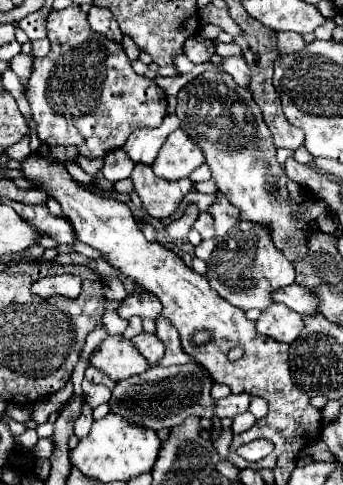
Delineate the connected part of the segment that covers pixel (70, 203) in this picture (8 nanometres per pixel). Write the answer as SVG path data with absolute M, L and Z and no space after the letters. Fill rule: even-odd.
M31 155L23 161L23 175L39 185L47 195L55 197L61 207L63 215L75 227L77 239L95 247L103 253L113 267L121 273L133 277L141 287L157 295L163 303L163 317L167 317L181 335L181 347L189 353L197 363L205 365L215 383L225 383L231 387L233 393L249 393L261 395L269 403L267 417L259 419L249 431L237 435L231 445L229 461L239 469L271 469L277 463L277 457L285 451L301 451L305 447L303 439L317 439L321 435L321 411L311 405L311 399L293 385L289 373L289 349L285 343L271 341L255 331L255 321L247 321L245 313L233 305L229 305L223 297L219 297L211 287L209 281L189 269L173 251L165 249L159 243L147 243L137 221L131 215L131 209L115 199L101 197L89 189L83 189L79 183L71 179L67 169L57 163L49 163L39 155ZM197 331L211 331L207 341L199 341L195 335ZM233 347L243 349L243 357L239 361L229 361L227 353ZM255 439L269 439L275 443L271 455L257 463L249 463L237 455L237 447Z

